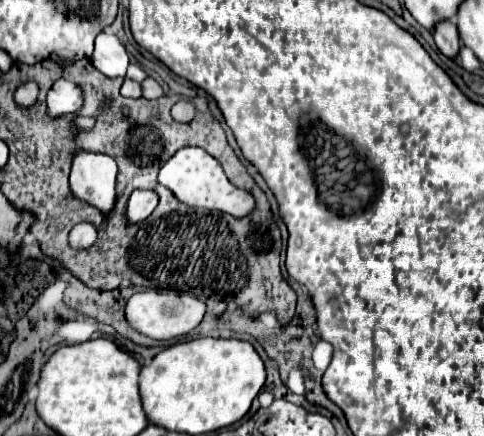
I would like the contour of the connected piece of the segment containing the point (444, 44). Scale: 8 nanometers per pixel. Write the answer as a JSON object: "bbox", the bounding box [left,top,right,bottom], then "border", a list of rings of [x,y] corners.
{"bbox":[435,20,461,60],"border":[[[443,20],[437,24],[435,28],[435,44],[439,48],[439,52],[451,60],[457,58],[459,50],[461,50],[461,40],[459,40],[459,32],[457,26],[449,20]]]}

